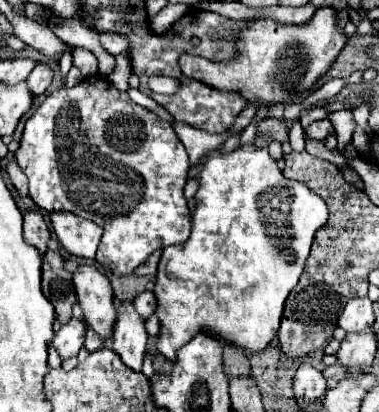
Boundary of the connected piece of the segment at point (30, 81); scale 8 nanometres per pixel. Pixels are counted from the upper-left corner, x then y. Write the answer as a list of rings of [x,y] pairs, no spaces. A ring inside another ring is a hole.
[[[35,65],[35,69],[29,73],[27,77],[27,87],[31,91],[31,95],[43,95],[47,91],[47,87],[51,85],[51,79],[53,79],[53,71],[49,69],[49,65]]]

